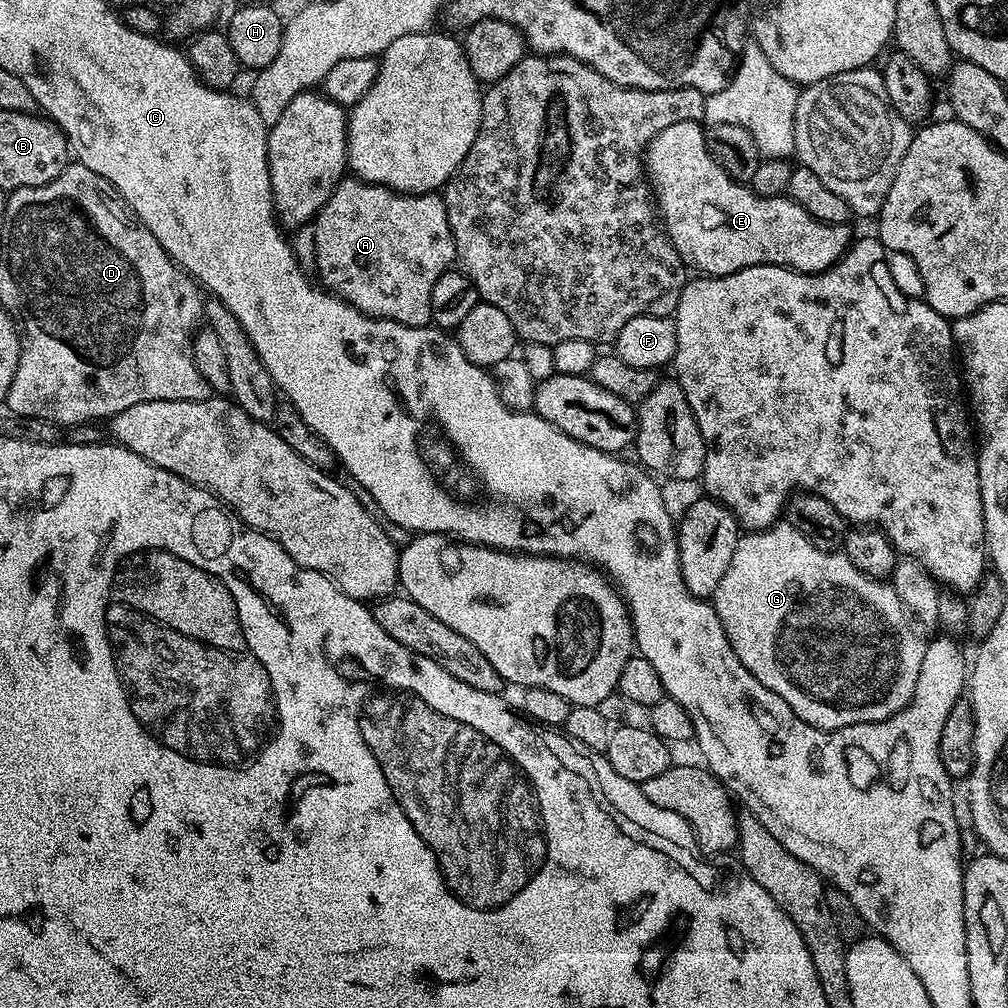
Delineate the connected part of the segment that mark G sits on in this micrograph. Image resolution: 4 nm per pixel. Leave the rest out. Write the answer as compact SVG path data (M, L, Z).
M787 522L741 535L710 603L742 666L810 726L835 730L878 722L901 712L912 700L925 641L891 583L854 570L843 551L823 552Z

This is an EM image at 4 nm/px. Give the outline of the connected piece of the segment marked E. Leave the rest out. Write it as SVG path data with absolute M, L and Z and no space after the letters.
M694 120L690 122L674 122L674 126L666 126L666 130L662 130L662 134L655 136L648 144L646 149L646 175L654 193L658 219L664 232L668 235L668 241L672 243L674 250L684 259L685 265L689 269L697 268L695 270L697 273L706 276L734 274L738 270L758 266L759 264L779 264L781 268L794 268L797 272L825 272L828 267L843 257L854 240L854 235L852 236L851 227L848 224L827 224L810 214L806 214L806 210L802 210L802 206L795 204L787 195L759 196L757 192L752 191L747 183L737 182L734 178L730 178L730 174L726 174L726 170L722 170L720 163L708 153L708 147L704 141L704 128Z

